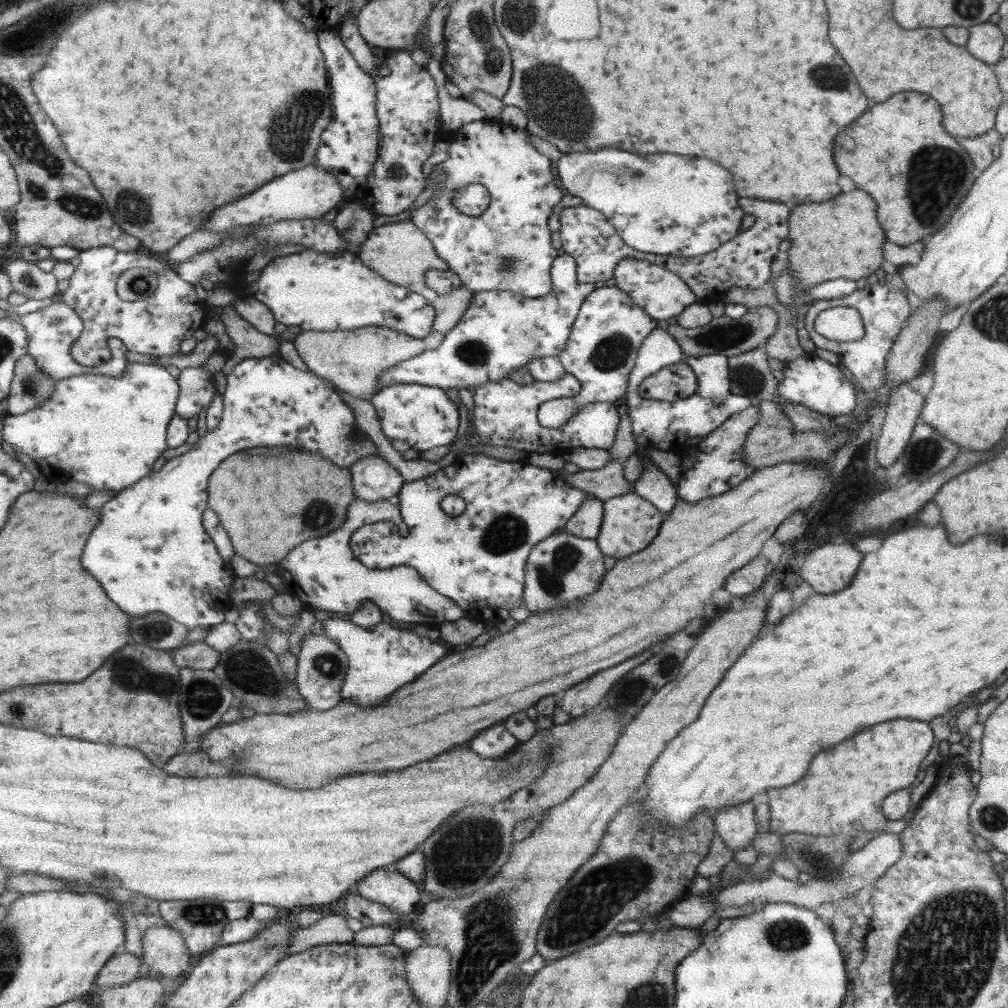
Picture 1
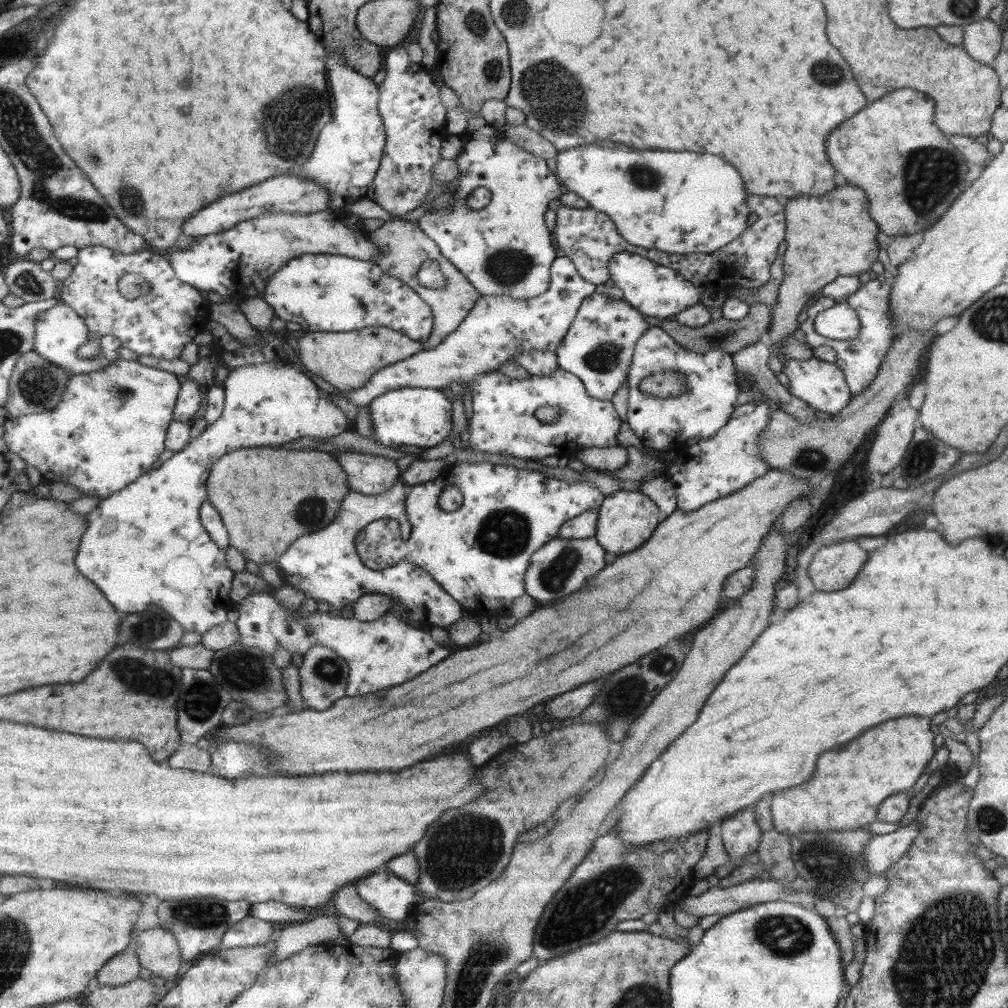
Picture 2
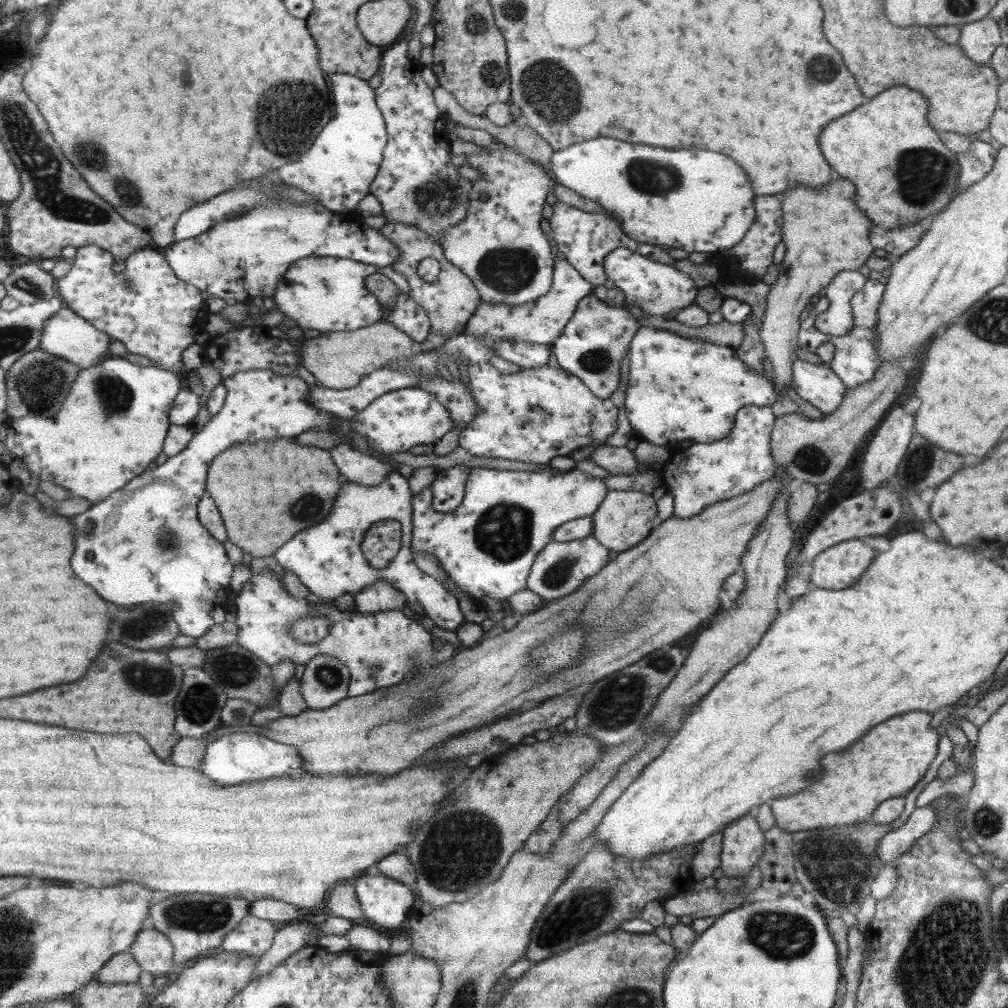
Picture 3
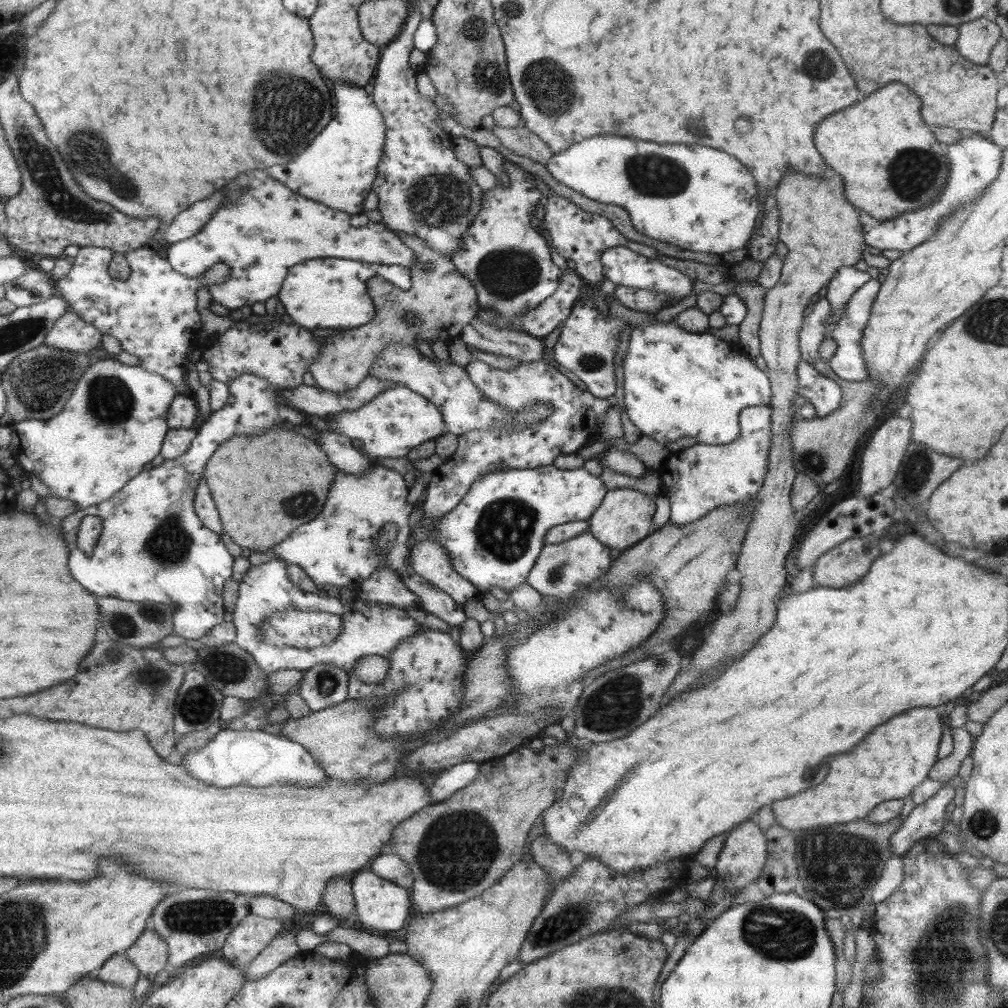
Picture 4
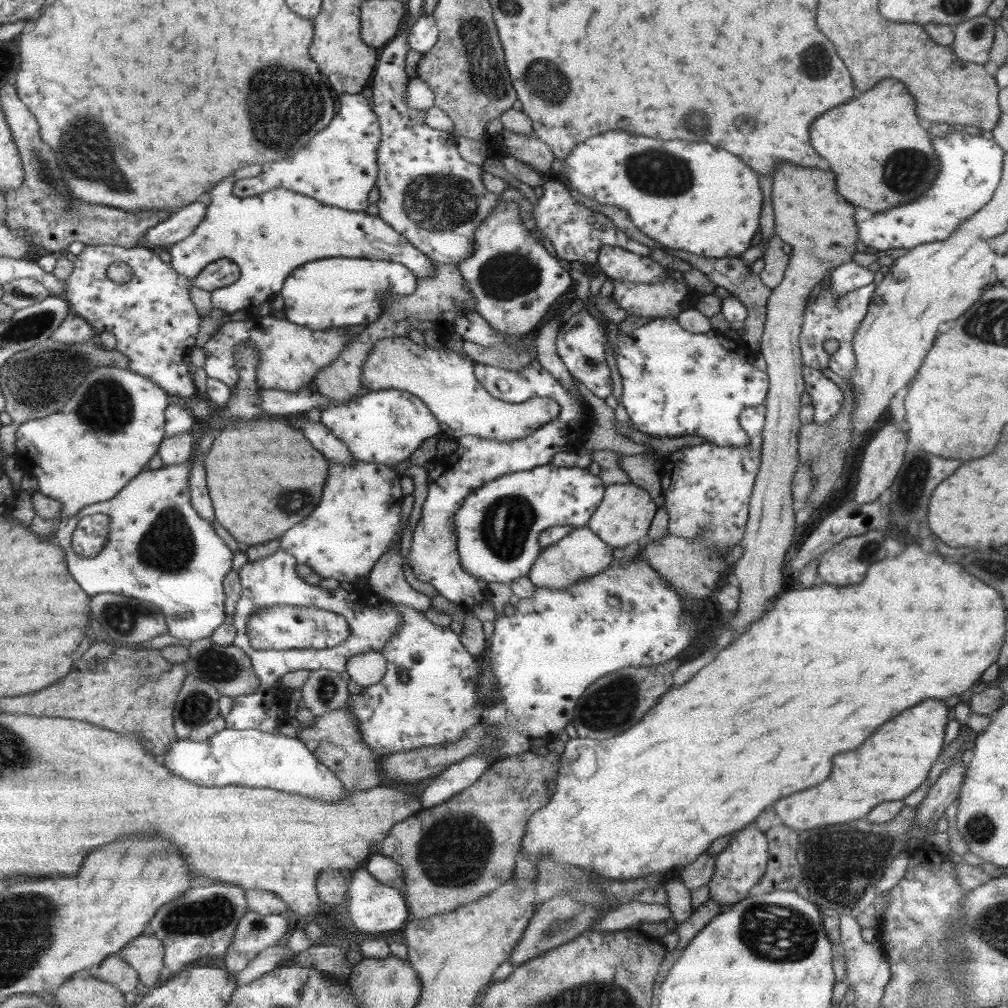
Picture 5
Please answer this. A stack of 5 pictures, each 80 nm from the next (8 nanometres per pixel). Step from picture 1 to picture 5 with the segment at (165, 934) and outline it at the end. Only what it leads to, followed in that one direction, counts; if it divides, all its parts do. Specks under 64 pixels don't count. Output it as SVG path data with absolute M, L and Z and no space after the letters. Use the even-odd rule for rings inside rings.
M140 935L131 940L119 953L136 970L143 990L159 984L160 970L164 968L164 947L154 935Z

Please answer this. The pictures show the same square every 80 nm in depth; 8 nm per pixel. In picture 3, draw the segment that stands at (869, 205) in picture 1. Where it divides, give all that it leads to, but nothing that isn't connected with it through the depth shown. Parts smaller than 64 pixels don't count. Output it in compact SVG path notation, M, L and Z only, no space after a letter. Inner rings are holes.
M840 178L812 190L810 186L794 186L784 194L782 242L786 245L786 256L779 264L778 280L770 288L759 327L764 354L774 369L772 384L781 395L786 394L784 386L790 386L792 382L792 366L798 359L800 314L807 302L813 296L823 294L840 271L858 271L866 265L875 249L868 237L876 227L854 204L854 190L852 182Z

